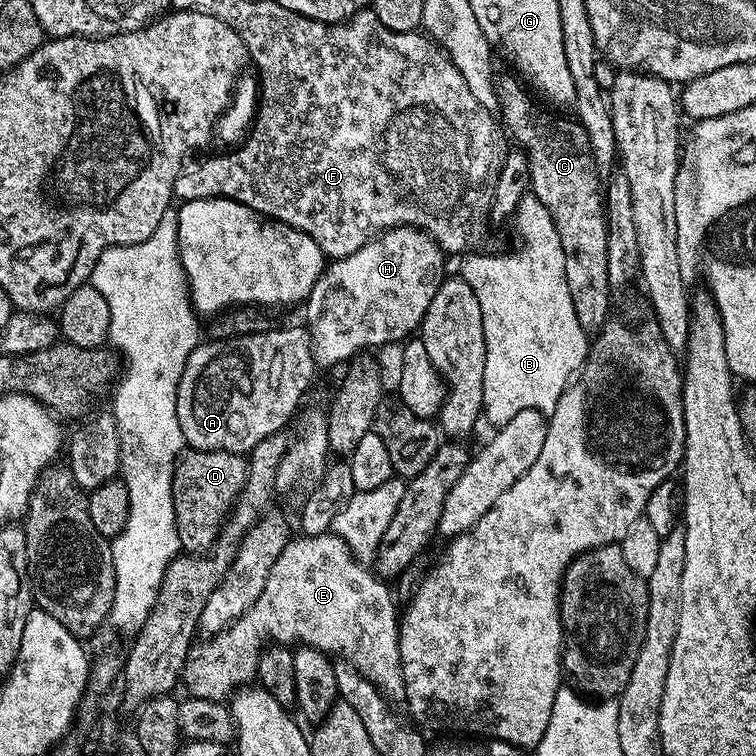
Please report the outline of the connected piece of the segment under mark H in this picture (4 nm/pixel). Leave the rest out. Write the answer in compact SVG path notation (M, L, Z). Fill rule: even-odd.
M404 225L384 232L345 259L331 261L304 303L317 367L343 365L374 346L411 337L446 278L444 260L440 245L427 233Z

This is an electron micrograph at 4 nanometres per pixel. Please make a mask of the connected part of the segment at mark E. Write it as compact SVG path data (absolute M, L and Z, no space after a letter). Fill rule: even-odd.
M334 534L320 536L297 535L285 545L266 578L266 588L254 602L228 628L216 635L209 635L205 644L193 647L184 666L183 683L188 683L189 693L207 700L227 701L234 690L251 685L256 680L260 654L271 642L285 646L317 648L319 652L336 658L341 652L343 659L357 668L390 702L404 700L404 675L400 665L400 625L398 608L392 601L392 592L385 581L371 567L365 566Z

